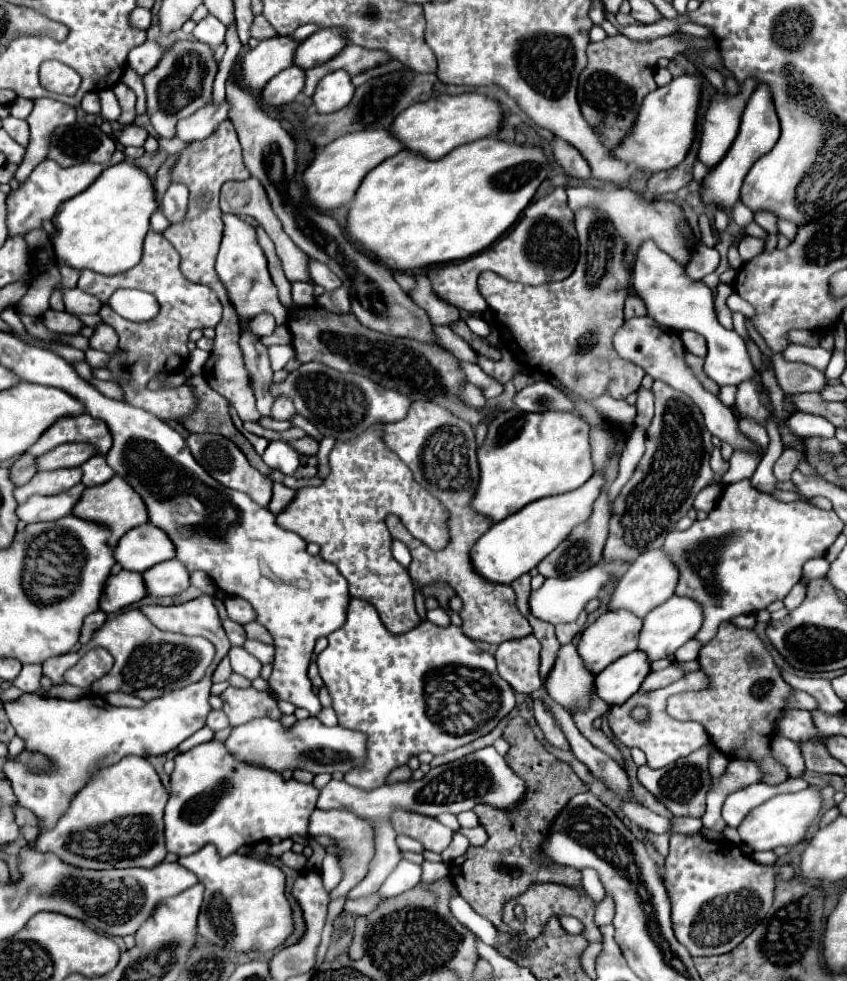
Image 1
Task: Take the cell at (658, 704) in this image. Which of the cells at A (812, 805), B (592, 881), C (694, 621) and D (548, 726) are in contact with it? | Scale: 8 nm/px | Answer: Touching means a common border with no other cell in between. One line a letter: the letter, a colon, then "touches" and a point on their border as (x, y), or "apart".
A: apart
B: apart
C: apart
D: apart

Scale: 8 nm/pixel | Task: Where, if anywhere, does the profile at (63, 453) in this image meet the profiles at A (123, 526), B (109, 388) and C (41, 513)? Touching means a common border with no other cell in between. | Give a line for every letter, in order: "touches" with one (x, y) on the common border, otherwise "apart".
A: apart
B: apart
C: apart

